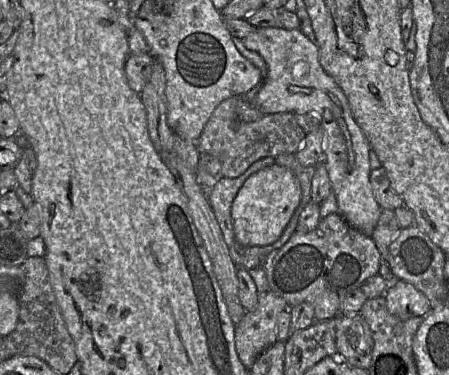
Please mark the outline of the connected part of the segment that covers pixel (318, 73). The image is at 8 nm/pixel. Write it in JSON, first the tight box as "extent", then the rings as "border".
{"extent":[242,27,381,237],"border":[[[258,27],[242,39],[249,50],[256,51],[267,64],[267,78],[254,93],[252,103],[264,114],[282,112],[315,113],[321,119],[320,128],[323,131],[321,162],[326,166],[339,208],[339,214],[354,228],[371,237],[380,214],[381,208],[376,202],[370,178],[369,152],[370,143],[357,124],[348,100],[336,81],[328,75],[319,61],[319,49],[309,40],[301,29],[287,30],[283,27]]]}

